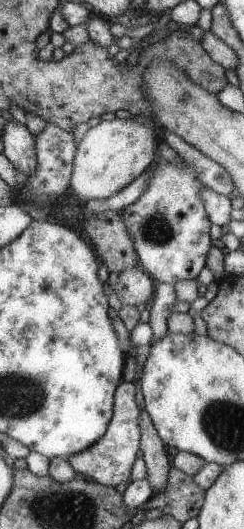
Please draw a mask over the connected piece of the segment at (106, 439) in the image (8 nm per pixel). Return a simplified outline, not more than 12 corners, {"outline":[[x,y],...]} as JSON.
{"outline":[[133,382],[115,390],[105,435],[65,458],[76,475],[129,483],[139,451]]}

